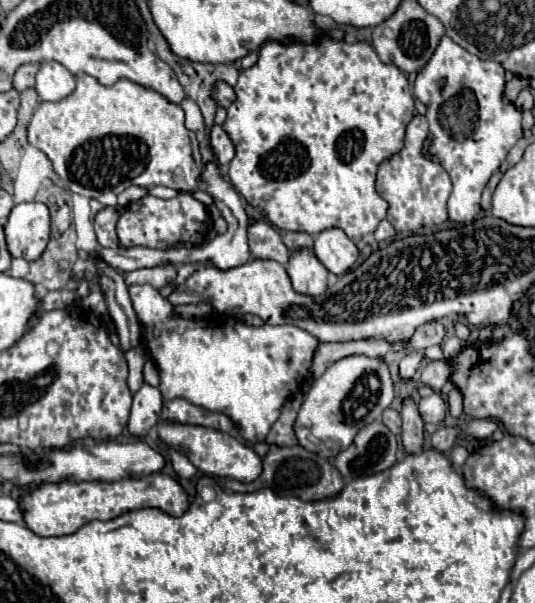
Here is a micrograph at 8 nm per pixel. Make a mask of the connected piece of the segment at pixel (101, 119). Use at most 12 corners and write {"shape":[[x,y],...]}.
{"shape":[[77,77],[27,139],[71,193],[199,189],[183,109]]}

